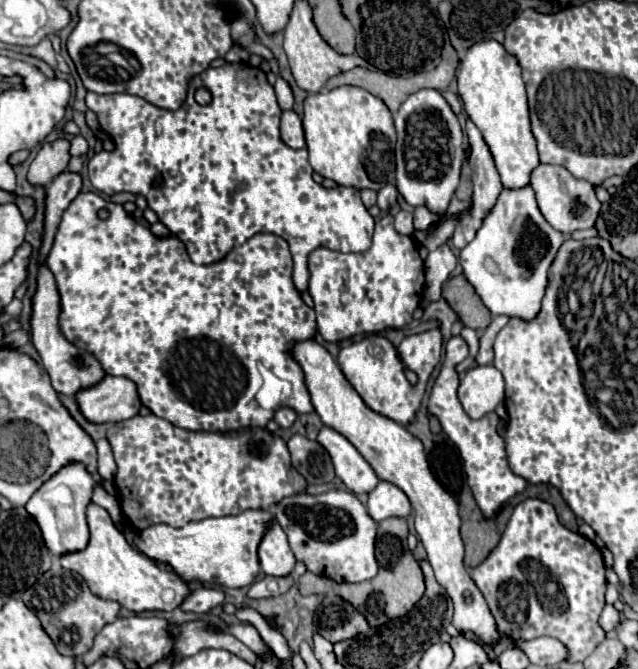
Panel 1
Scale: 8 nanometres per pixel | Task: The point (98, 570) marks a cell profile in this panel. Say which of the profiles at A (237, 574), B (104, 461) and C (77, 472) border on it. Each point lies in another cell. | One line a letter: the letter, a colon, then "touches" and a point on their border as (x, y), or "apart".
A: touches (148, 557)
B: apart
C: touches (89, 535)

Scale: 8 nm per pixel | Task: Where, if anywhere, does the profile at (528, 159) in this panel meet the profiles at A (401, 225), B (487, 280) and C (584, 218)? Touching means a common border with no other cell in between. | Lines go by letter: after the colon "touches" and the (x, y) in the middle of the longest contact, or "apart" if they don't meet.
A: apart
B: touches (516, 188)
C: touches (532, 171)

